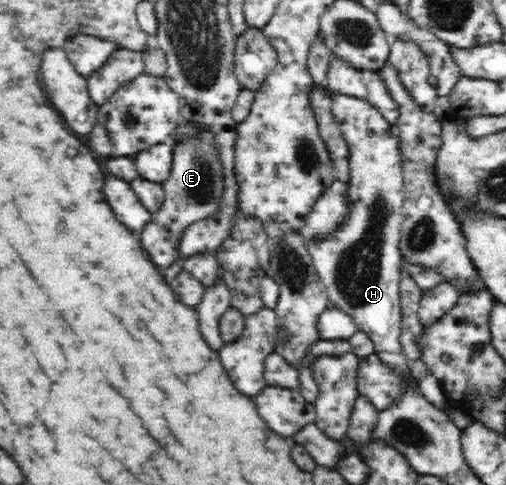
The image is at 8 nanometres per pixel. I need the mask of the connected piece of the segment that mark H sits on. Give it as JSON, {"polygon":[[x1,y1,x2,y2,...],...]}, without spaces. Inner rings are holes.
{"polygon":[[328,84,320,88,330,98,332,117,336,125,338,125,338,128,340,128,342,139,344,139,344,141,347,143,350,152,349,165,351,181,349,182,349,198,347,208,352,210,352,214,350,214,348,217,348,221,346,221,334,234,331,234,323,241,318,241,314,244,308,245,307,249,310,251,311,261,316,267,320,280,324,283,324,286,326,286,330,304,333,304,336,307,346,311,346,314,349,314,357,322,357,326,372,337,372,340,375,344,376,353,378,353,378,357,382,358,382,361,387,362,394,368,399,368,399,370,405,370,405,372,409,372,404,354,402,353,402,347,399,344,402,320,401,290,399,286,401,285,404,265,404,260,401,256,401,247,399,246,401,238,401,226,403,223,402,219,404,218,403,159,401,158,401,144,397,138,393,138,390,134,387,134,386,126,388,126,389,122,382,117,381,112,376,107,370,105,360,97,338,93,338,91,332,91,332,89,330,89,330,85]]}

